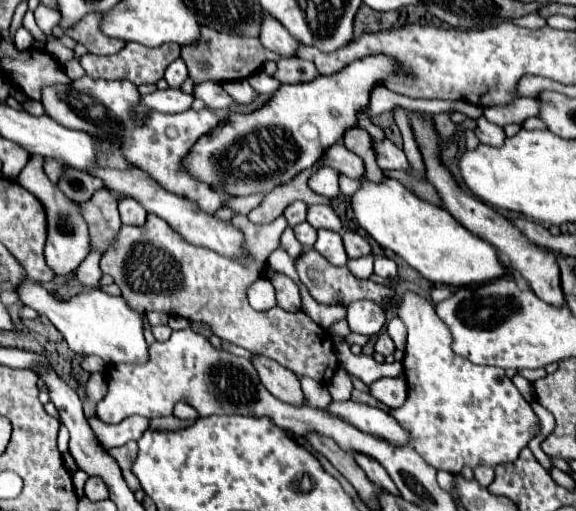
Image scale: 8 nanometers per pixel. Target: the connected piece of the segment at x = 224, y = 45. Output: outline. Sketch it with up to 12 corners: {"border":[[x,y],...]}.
{"border":[[203,28],[183,46],[193,82],[245,80],[279,56],[259,38]]}

